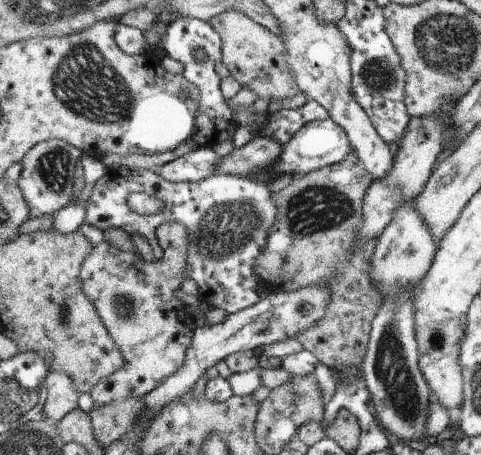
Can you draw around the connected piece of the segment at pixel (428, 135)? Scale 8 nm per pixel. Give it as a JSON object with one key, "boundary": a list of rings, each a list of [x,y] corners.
{"boundary":[[[440,113],[440,115],[430,115],[430,117],[411,117],[407,124],[405,133],[400,142],[394,148],[395,164],[394,169],[388,177],[373,181],[364,199],[365,221],[358,232],[358,239],[362,241],[378,240],[397,214],[397,210],[402,208],[402,203],[406,201],[415,201],[418,196],[425,192],[425,186],[429,182],[432,167],[438,159],[438,155],[444,151],[444,119],[449,118],[449,113]]]}

